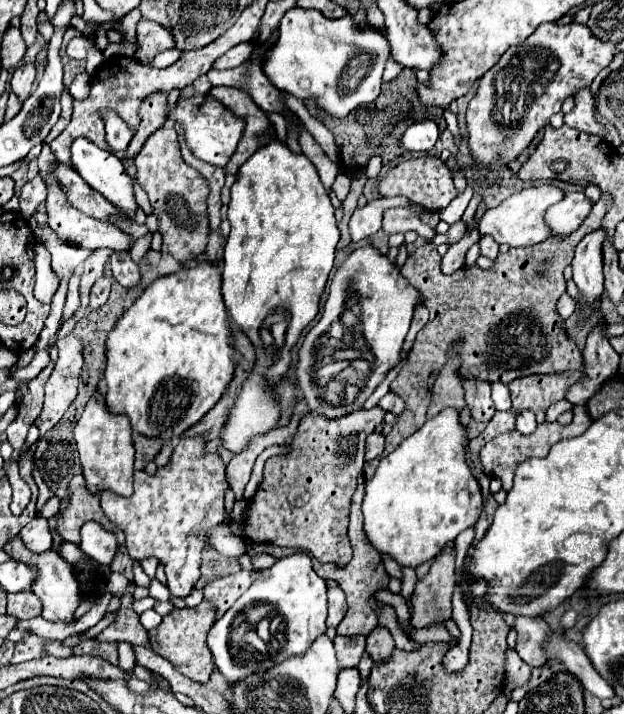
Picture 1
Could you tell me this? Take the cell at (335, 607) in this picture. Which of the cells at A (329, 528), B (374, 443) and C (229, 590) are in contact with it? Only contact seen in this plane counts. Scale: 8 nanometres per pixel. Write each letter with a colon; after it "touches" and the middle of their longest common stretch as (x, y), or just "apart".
A: apart
B: apart
C: apart

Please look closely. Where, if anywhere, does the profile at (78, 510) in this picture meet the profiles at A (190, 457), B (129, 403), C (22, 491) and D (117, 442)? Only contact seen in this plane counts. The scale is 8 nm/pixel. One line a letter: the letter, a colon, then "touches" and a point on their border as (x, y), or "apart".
A: touches (111, 520)
B: apart
C: apart
D: touches (87, 487)

